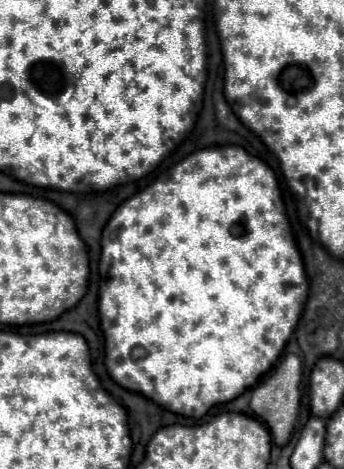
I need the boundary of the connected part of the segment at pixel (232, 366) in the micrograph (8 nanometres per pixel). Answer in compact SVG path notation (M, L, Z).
M237 145L199 149L179 161L163 177L121 203L101 235L99 275L99 319L105 335L105 367L111 379L129 391L145 395L157 405L169 409L171 413L195 419L201 419L213 405L227 403L239 397L245 389L253 388L263 378L261 375L275 367L277 357L283 354L297 327L309 293L307 275L291 233L275 173L261 159L249 155L243 147Z

